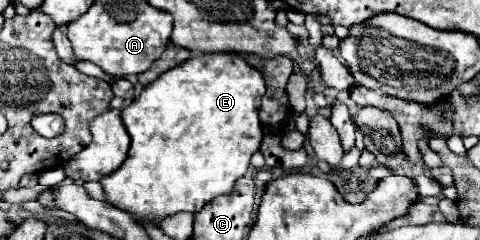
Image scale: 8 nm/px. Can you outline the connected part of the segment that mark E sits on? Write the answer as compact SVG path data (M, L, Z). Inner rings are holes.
M231 51L193 55L183 65L163 73L155 83L147 85L131 105L121 109L121 119L131 137L131 149L127 161L115 173L103 177L105 199L119 209L137 213L141 219L155 223L177 211L195 213L217 195L231 193L233 183L247 173L249 159L263 139L263 125L259 121L259 97L263 95L263 73Z

